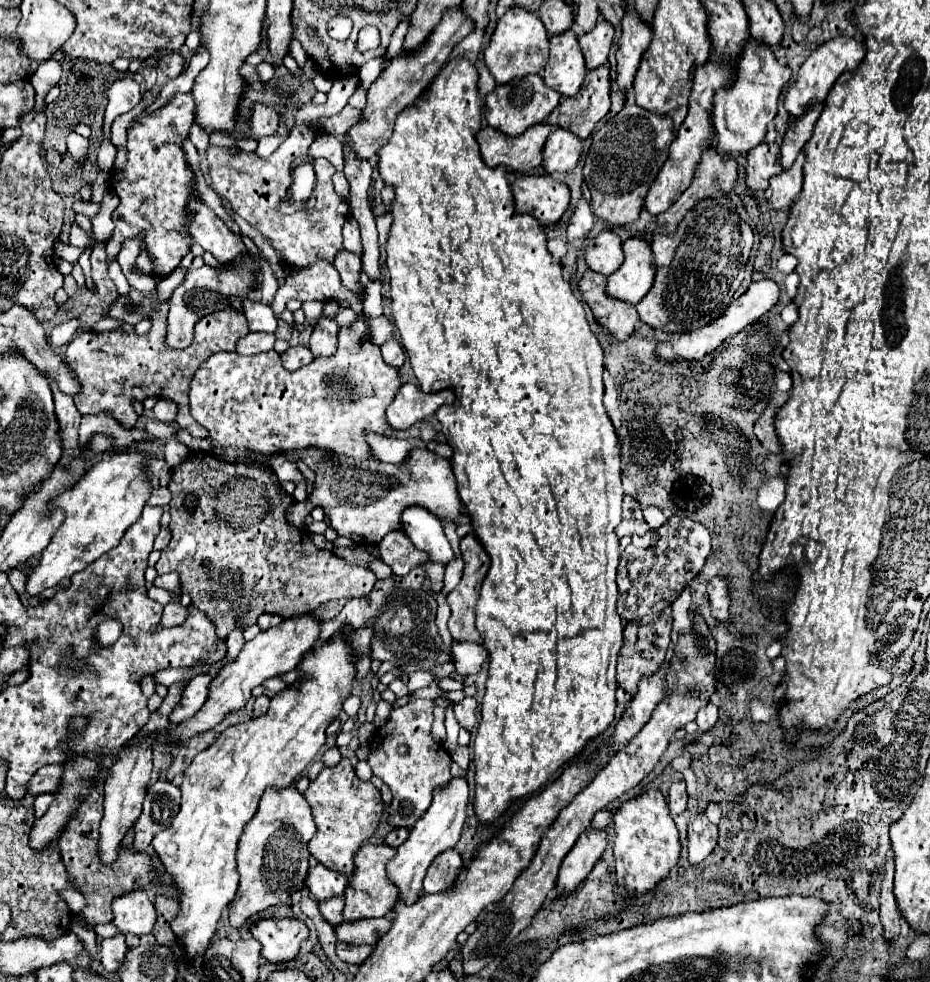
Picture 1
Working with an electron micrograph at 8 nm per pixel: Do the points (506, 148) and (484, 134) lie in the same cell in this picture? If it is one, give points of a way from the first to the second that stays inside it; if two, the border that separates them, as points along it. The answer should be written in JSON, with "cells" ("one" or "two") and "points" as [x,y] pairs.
{"cells":"one","points":[[495,142]]}

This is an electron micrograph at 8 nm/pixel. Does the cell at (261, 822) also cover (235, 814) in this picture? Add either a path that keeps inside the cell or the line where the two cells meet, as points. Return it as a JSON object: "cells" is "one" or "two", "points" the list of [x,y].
{"cells":"two","points":[[238,872],[236,851],[238,850],[240,835],[244,827],[256,814],[264,791],[267,788],[271,788],[271,786],[283,789],[295,784]]}

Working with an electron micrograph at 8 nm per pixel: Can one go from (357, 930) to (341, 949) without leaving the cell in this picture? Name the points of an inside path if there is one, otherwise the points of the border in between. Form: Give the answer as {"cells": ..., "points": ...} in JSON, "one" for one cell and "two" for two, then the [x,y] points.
{"cells":"two","points":[[338,942],[351,943],[354,945],[375,945]]}

